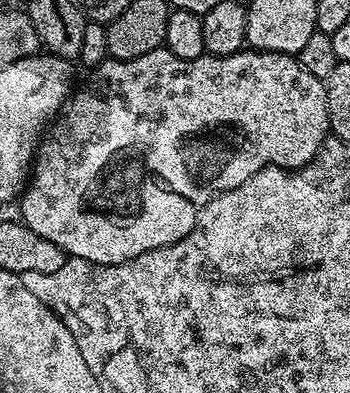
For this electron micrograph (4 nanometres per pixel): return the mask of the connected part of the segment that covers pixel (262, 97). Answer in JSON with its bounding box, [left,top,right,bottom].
[18,49,329,267]

